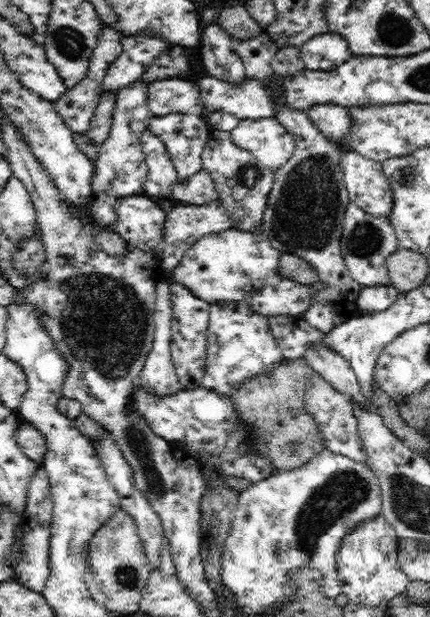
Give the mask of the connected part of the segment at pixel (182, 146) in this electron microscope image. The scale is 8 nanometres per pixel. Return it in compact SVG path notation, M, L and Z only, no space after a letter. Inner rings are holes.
M172 113L166 116L150 116L147 120L147 126L154 135L161 138L167 151L173 159L173 165L178 173L178 180L185 184L193 174L203 169L202 155L206 149L206 144L214 128L207 121L206 116L193 114Z

